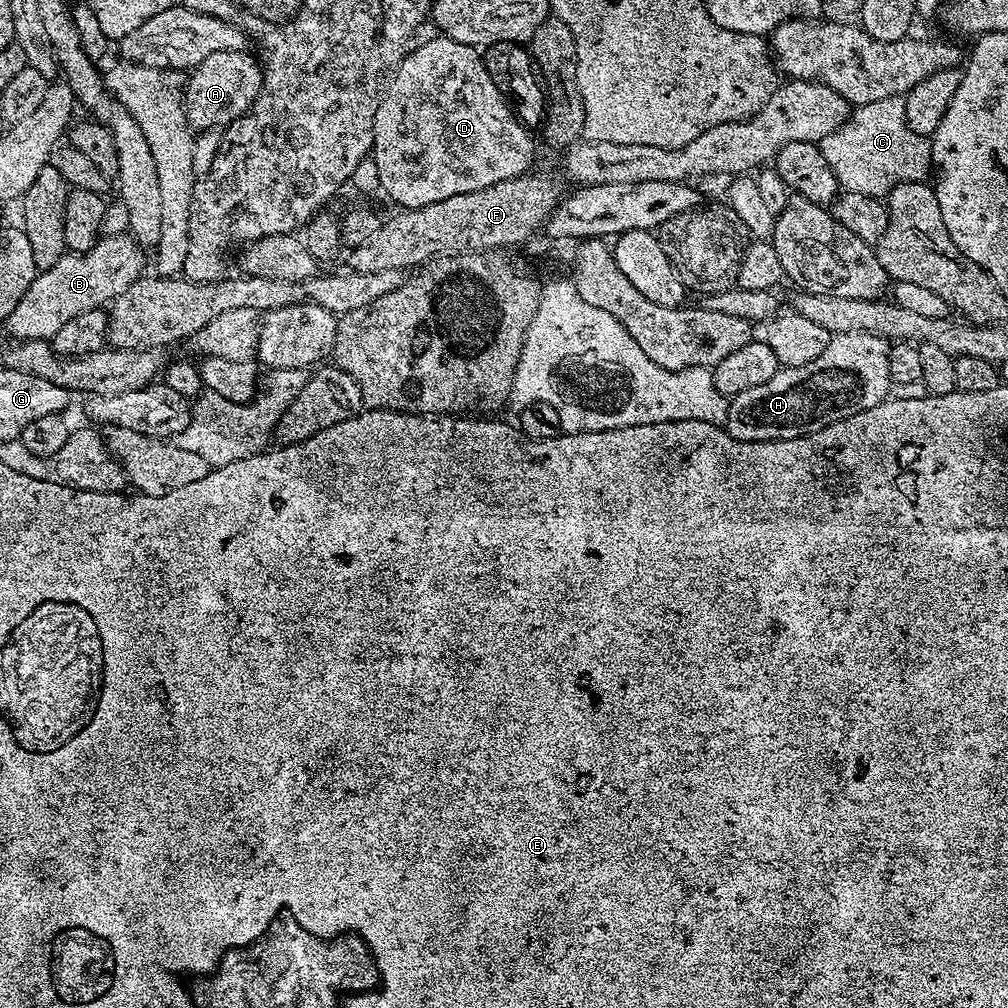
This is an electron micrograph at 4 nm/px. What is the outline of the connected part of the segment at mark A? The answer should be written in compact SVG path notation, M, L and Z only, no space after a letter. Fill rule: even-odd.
M222 50L222 54L210 54L206 62L191 69L186 80L186 107L188 123L193 129L200 132L223 130L240 119L260 97L264 89L264 70L255 55L248 55L247 51Z

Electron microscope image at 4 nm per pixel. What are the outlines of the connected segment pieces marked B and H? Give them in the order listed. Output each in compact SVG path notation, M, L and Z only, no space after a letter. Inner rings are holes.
M125 234L123 236L104 236L98 241L91 250L83 254L66 254L62 258L58 258L58 262L50 268L45 268L37 275L33 282L30 283L29 289L23 294L21 301L18 302L13 312L9 314L6 321L6 328L8 332L13 336L13 341L16 342L27 342L29 340L46 340L51 341L54 334L58 334L58 330L62 330L62 326L66 326L66 322L70 322L74 318L78 318L80 314L88 310L94 310L95 308L104 308L105 306L111 305L113 300L118 299L126 290L130 290L130 286L136 280L139 280L141 276L145 275L146 268L144 268L144 254L145 249L141 247L132 238L131 235Z
M874 334L833 336L826 350L822 350L822 354L814 358L814 362L806 362L806 366L781 368L774 374L774 378L770 378L770 382L762 382L762 386L742 390L742 394L731 397L728 401L728 417L723 427L736 440L785 440L808 436L862 410L870 410L870 406L878 406L883 400L889 399L888 392L893 384L890 378L889 347L889 341Z

